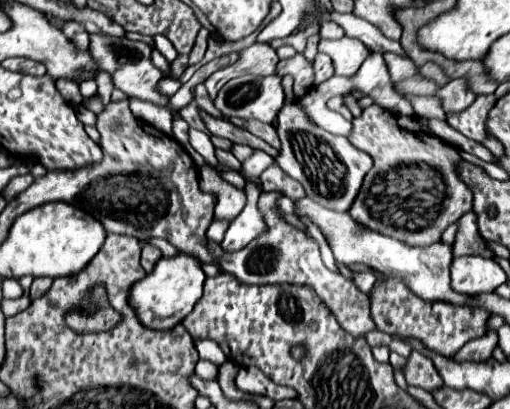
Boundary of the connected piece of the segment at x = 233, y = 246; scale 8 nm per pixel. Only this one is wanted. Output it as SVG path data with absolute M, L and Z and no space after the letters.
M246 183L246 195L248 195L248 203L242 209L242 213L230 223L226 237L222 241L222 249L238 251L246 247L250 241L254 241L256 237L260 237L262 233L266 233L268 229L264 223L264 215L256 207L260 197L260 191L256 189L256 185Z

